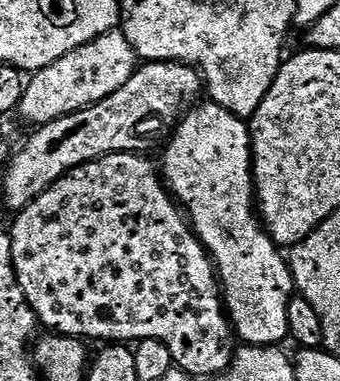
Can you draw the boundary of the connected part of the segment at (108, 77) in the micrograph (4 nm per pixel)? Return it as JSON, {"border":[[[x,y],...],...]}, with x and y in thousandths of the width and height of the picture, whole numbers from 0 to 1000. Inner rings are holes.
{"border":[[[356,81],[309,87],[188,144],[165,165],[109,184],[76,215],[59,299],[65,297],[71,315],[91,318],[91,331],[138,328],[200,304],[221,286],[276,276],[353,239],[353,228],[365,228],[365,218],[376,218],[376,207],[394,194],[397,178],[400,142],[368,92]]]}

